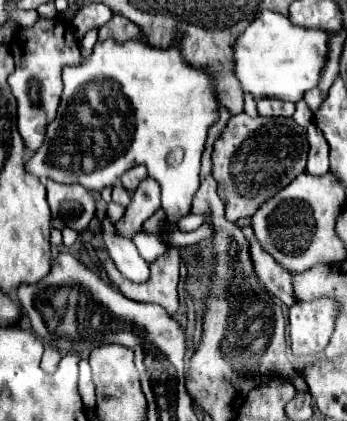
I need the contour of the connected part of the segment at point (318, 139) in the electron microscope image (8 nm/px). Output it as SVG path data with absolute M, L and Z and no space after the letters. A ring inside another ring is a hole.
M314 123L308 125L306 135L308 135L308 145L310 145L306 171L314 173L314 175L324 175L330 169L330 165L328 165L328 143Z

